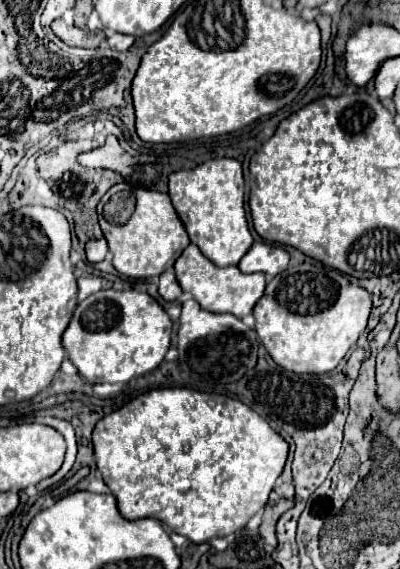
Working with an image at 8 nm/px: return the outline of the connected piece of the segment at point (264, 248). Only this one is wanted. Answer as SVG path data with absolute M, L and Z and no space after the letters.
M253 243L251 249L247 251L247 257L239 261L239 269L243 273L267 273L267 275L277 275L289 265L289 253L281 245L273 243Z

